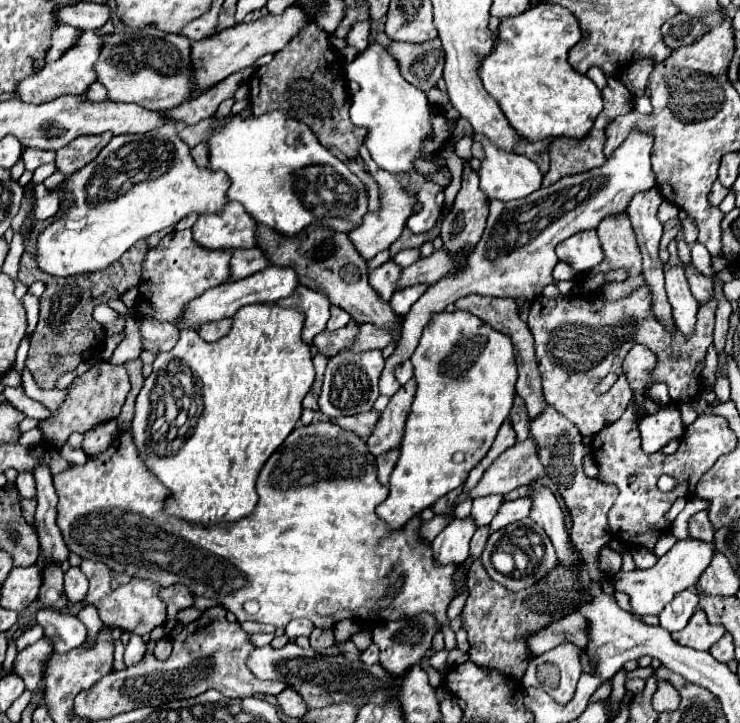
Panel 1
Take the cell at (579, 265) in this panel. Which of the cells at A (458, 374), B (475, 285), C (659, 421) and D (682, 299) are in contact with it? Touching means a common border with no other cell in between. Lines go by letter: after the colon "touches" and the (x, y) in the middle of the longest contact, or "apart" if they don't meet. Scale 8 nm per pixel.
A: apart
B: touches (567, 238)
C: apart
D: apart

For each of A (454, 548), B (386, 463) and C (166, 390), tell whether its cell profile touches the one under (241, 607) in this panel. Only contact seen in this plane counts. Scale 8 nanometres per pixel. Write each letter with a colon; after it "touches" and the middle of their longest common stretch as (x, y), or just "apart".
A: touches (438, 563)
B: touches (377, 476)
C: touches (170, 491)

